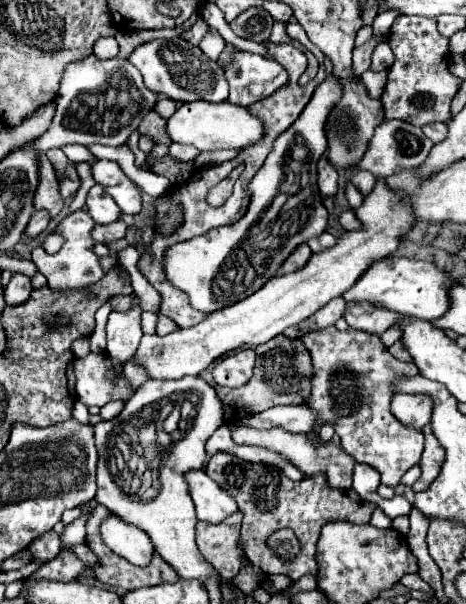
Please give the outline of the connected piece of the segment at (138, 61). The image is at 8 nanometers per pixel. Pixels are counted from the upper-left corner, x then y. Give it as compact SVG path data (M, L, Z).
M174 37L172 41L154 39L148 43L142 43L130 53L128 61L142 73L146 87L174 99L176 103L198 101L198 99L212 101L212 103L226 101L228 87L226 87L226 79L222 75L220 65L212 63L200 51L200 47L184 41L182 37Z

